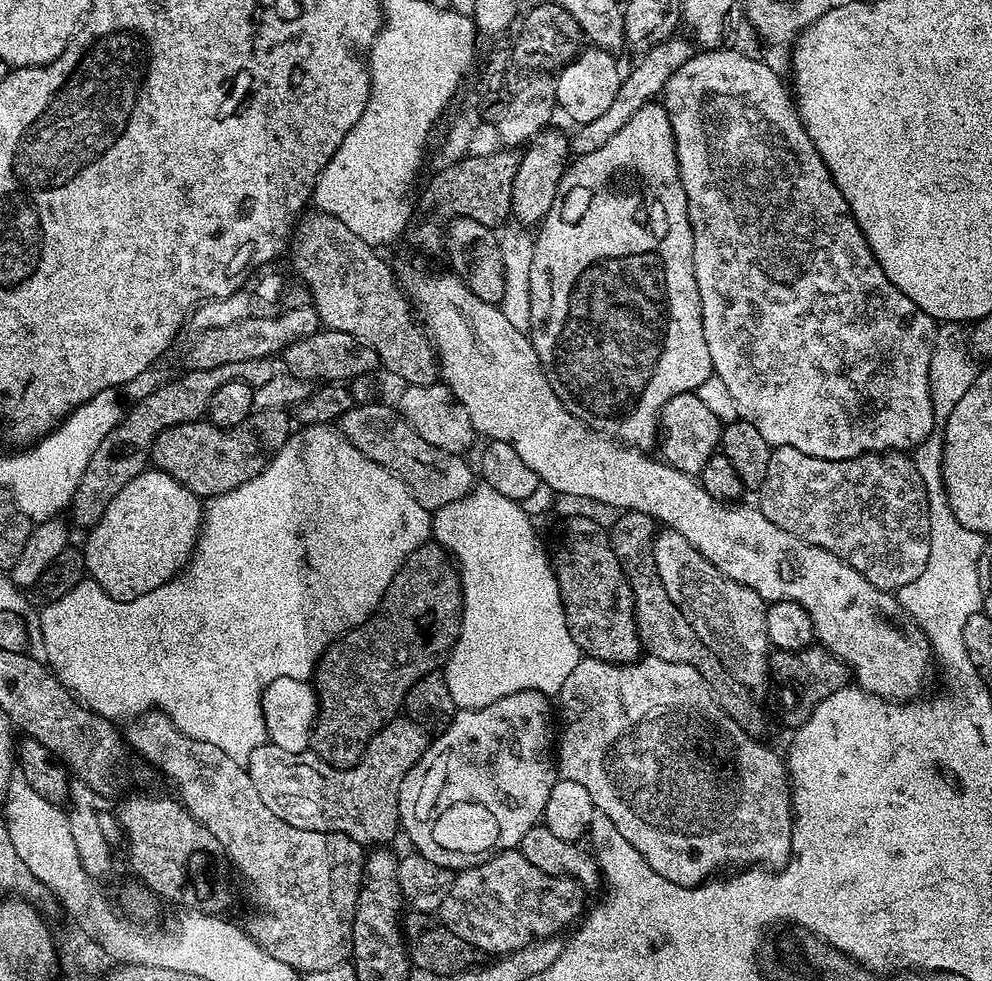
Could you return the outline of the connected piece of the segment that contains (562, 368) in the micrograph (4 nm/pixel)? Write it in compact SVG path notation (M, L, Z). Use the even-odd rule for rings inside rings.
M649 102L643 104L630 118L630 122L626 122L626 126L622 126L622 130L618 130L618 134L614 134L614 138L610 138L610 142L606 142L606 146L594 150L594 154L586 154L573 159L569 163L564 177L558 182L558 190L554 194L554 202L543 220L540 221L538 231L534 236L534 262L530 262L530 326L528 327L528 332L530 333L534 350L538 354L538 362L542 366L542 370L546 374L546 378L558 398L558 402L562 402L562 406L567 412L574 414L574 418L581 420L592 431L599 432L602 436L615 438L622 444L635 446L641 450L651 449L651 444L653 447L658 440L658 421L662 406L666 406L666 402L670 402L670 398L674 398L678 394L700 390L700 387L708 379L711 381L714 376L712 363L710 362L710 350L706 350L706 334L702 334L702 306L698 298L698 282L694 278L694 238L692 237L692 227L690 226L688 207L686 206L686 190L682 190L682 182L678 174L678 158L676 157L676 147L674 146L674 134L670 126L668 111L664 109L663 103Z

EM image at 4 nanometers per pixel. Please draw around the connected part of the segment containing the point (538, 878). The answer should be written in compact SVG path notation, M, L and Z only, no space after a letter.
M518 850L493 852L481 864L457 871L451 877L438 917L443 927L458 934L462 942L474 946L481 953L511 954L530 946L535 940L544 940L548 936L563 933L567 924L575 925L586 908L584 896L585 889L580 887L577 880L571 880L568 876L551 876L538 870L538 866L526 862L526 858Z

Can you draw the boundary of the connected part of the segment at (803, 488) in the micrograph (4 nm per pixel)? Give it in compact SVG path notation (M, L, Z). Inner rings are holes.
M794 446L773 448L758 496L760 513L770 518L774 526L834 554L884 592L895 593L902 586L910 586L926 570L926 558L930 558L926 486L922 486L922 474L918 474L911 455L899 451L868 452L849 460L827 460L802 454Z

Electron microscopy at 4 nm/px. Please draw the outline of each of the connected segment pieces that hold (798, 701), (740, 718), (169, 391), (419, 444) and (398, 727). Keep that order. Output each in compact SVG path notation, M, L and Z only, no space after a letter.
M809 646L803 648L801 652L773 651L770 656L770 676L774 684L776 680L777 686L780 687L780 716L792 730L801 728L806 718L810 718L810 714L818 706L818 702L830 698L830 694L845 687L850 680L850 673L846 665L838 657L831 656L828 651L819 646Z
M625 511L616 520L616 525L611 525L610 535L612 537L612 549L614 554L618 554L618 562L630 582L630 590L634 596L634 618L636 619L636 629L640 635L641 649L647 655L654 658L662 658L666 662L682 662L694 666L698 674L702 674L704 681L708 683L708 689L712 691L712 696L722 706L722 710L746 734L760 738L768 728L768 720L764 717L762 709L756 705L753 689L744 688L733 678L730 670L718 662L718 658L694 634L694 626L686 622L683 614L670 602L670 594L666 594L666 586L662 586L662 578L658 578L658 566L654 562L652 553L652 541L654 539L654 521L651 516L641 512Z
M247 360L217 368L188 370L185 371L185 376L168 380L165 384L164 381L157 383L150 394L139 397L133 403L136 405L121 415L114 430L110 430L110 434L106 434L106 438L98 442L98 450L90 454L90 462L72 495L71 523L76 523L78 527L84 528L83 530L92 529L98 518L102 518L106 506L110 506L114 494L118 494L118 490L122 490L122 486L126 486L126 482L130 482L139 472L145 471L154 438L158 438L164 428L201 419L208 411L208 403L214 395L214 390L218 390L218 386L225 382L245 380L253 386L260 384L266 379L264 367L266 364L263 360Z
M369 402L349 407L340 417L338 427L348 441L366 458L378 462L378 466L386 466L404 485L418 498L418 502L429 510L435 510L472 491L474 487L474 468L464 461L463 455L447 452L438 446L430 446L426 438L418 438L418 434L405 422L395 407L387 408L384 404Z
M407 718L391 720L385 728L378 730L374 738L365 748L353 768L335 768L321 760L315 752L299 752L290 754L290 750L281 750L279 746L265 743L253 750L246 761L250 774L250 782L254 782L254 790L258 790L258 798L282 822L290 822L290 826L298 826L302 830L318 830L319 832L337 832L346 834L354 842L362 846L384 846L396 836L400 828L400 811L398 810L398 794L406 774L422 758L428 749L430 736L419 724Z

